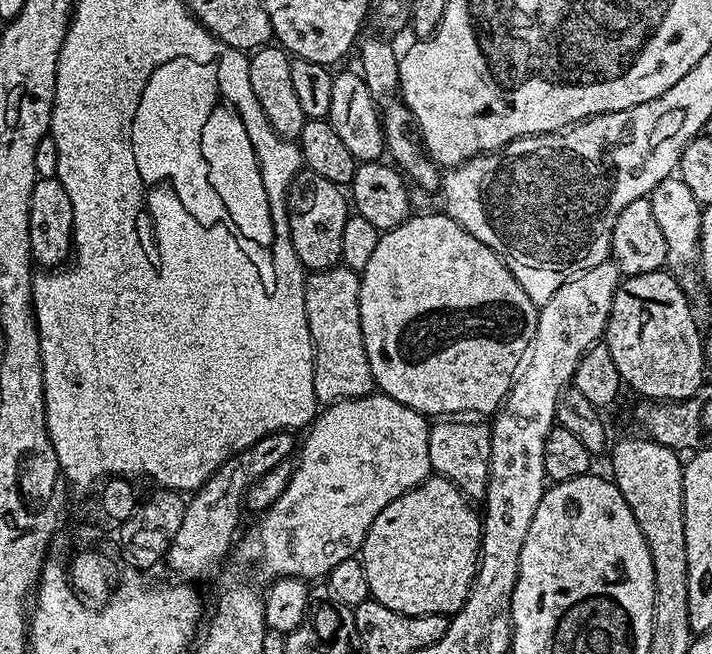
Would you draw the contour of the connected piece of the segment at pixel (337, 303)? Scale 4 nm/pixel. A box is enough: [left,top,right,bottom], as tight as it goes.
[304,266,374,406]

